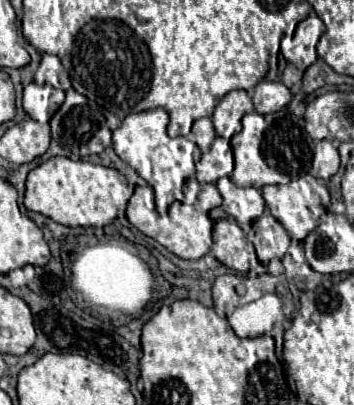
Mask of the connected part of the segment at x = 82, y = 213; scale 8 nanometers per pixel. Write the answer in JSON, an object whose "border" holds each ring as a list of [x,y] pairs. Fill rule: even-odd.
{"border":[[[51,157],[27,175],[23,203],[27,211],[41,213],[67,227],[105,227],[117,219],[119,209],[127,205],[131,195],[133,187],[117,169],[87,161],[71,161],[67,157]]]}

